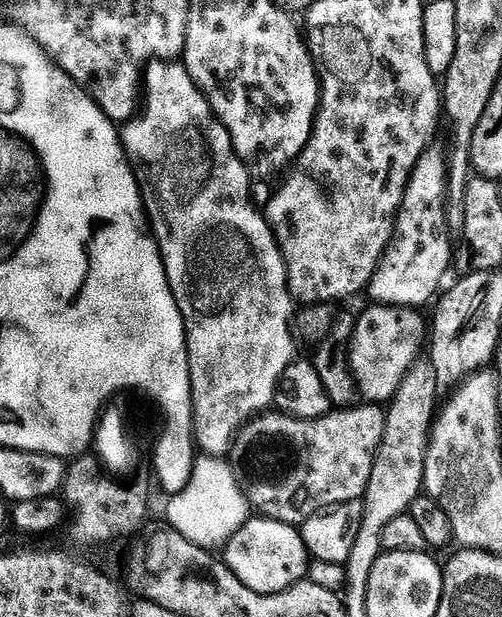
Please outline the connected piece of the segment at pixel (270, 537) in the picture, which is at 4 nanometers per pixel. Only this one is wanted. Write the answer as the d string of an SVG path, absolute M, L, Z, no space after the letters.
M255 516L243 525L225 547L225 562L231 570L251 589L258 594L280 594L291 586L304 581L309 574L309 555L303 542L302 533L294 525L277 522L274 518Z

